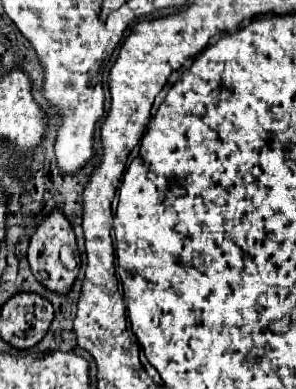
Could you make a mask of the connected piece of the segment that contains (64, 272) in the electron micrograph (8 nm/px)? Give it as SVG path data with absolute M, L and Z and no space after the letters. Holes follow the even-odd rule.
M57 207L51 209L49 215L43 219L43 223L37 227L37 231L35 231L33 237L31 237L29 255L27 255L27 257L29 257L29 265L31 265L31 269L33 269L35 277L37 277L37 281L41 281L47 289L51 289L51 291L55 291L55 293L67 293L67 291L71 289L71 285L73 285L73 281L75 281L75 277L77 277L79 272L80 255L77 249L75 233L73 233L73 227L71 227L71 223L67 221L67 217L63 215L61 209L57 209ZM63 245L68 245L74 250L77 267L73 271L69 271L69 269L61 263L61 259L59 259L59 249L61 249Z

